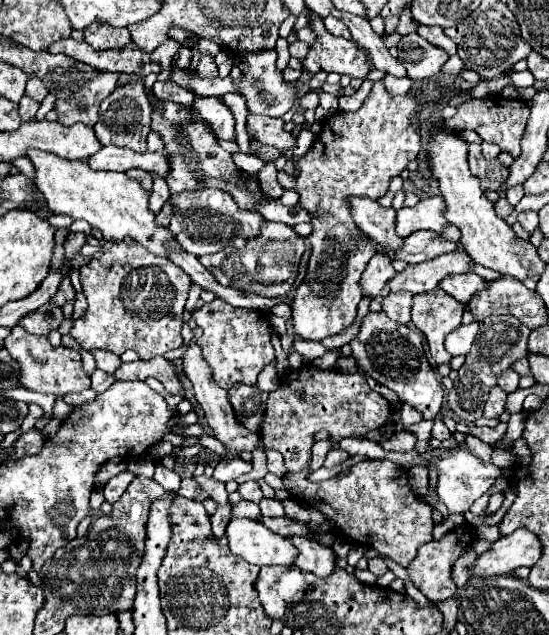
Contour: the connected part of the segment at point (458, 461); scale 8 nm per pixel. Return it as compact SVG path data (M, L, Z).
M459 450L453 452L447 458L441 458L439 463L435 466L437 470L437 492L439 492L439 500L449 508L449 512L457 512L463 514L471 508L471 504L483 496L499 476L511 478L511 470L509 468L499 468L495 464L485 464L481 462L477 456L473 456L469 450Z

